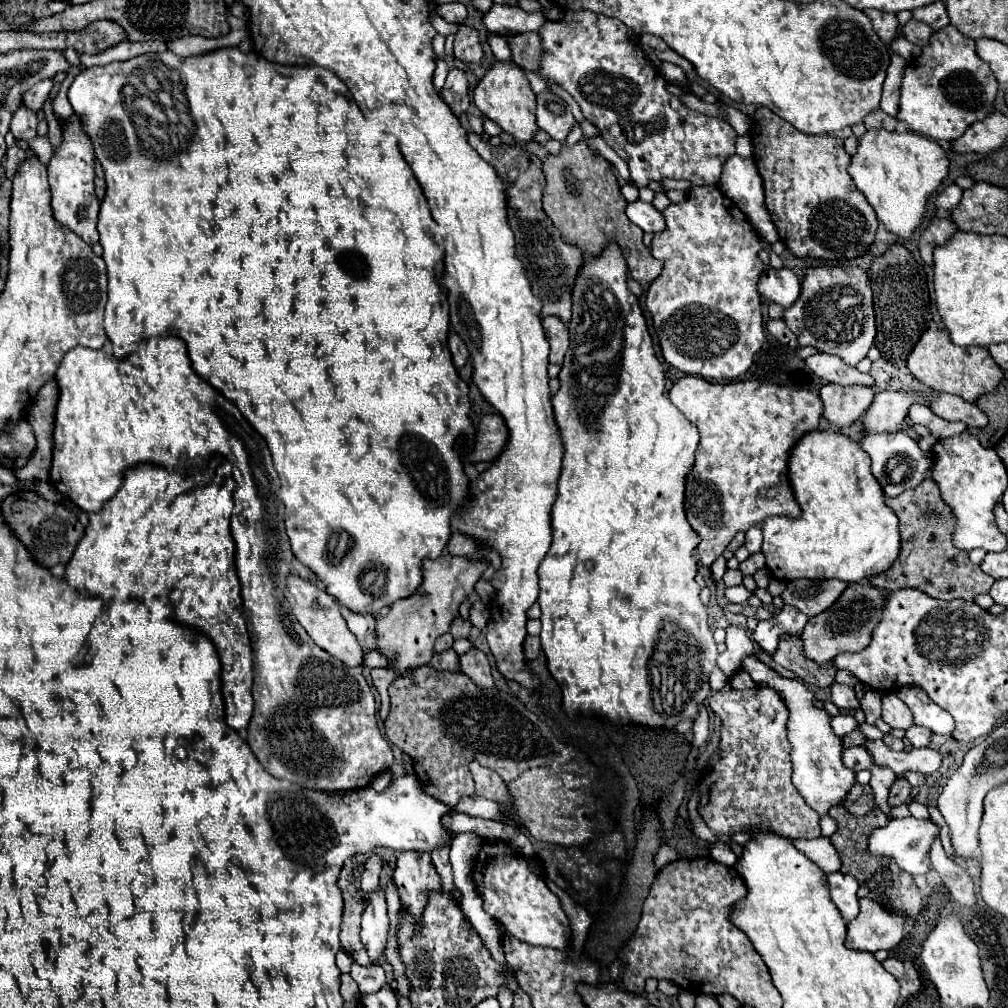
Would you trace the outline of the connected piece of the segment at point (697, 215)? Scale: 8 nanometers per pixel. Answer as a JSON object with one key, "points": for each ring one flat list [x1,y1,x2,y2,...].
{"points":[[693,186,687,196,687,200,669,204,663,210,667,228,657,232,651,244,653,256,663,262,663,272,649,286,645,304,659,336,661,354,671,366,705,380,737,380,749,370,753,356,765,342,761,294,757,284,769,266,759,258,763,244,755,228,737,204,733,204,733,200,729,200,717,186]]}

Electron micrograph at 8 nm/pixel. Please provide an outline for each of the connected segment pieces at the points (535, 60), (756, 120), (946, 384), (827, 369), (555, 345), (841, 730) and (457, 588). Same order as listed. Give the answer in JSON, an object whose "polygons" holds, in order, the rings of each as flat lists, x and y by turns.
{"polygons":[[[537,32,515,34,507,38,513,52,513,62,523,70,537,70,541,62,541,38]],[[759,108,757,114,753,116,751,142,753,142,753,158,765,186,765,206,771,214,773,224,777,226,779,238,785,242,785,246,795,258,845,262,863,256,871,248,879,220,871,204,855,188,847,172,851,156,845,152,841,138,829,134,821,136,803,134,797,128,793,128,787,120,777,118,769,108]],[[927,330,913,348,913,352,909,354,907,368,919,382,927,384,935,392,957,394,967,402,975,402,979,396,993,392,1003,378,1003,370,991,358,987,348,979,346,961,348,949,340,949,334,945,330]],[[815,354,805,358,805,364,811,368,811,372,815,372,819,378,827,380,827,382,835,382,841,386,849,386,849,384,859,384,859,386,875,386,875,380,871,378,871,374,863,374,857,368,845,364,839,356,829,356,829,354]],[[547,316,543,318,543,328,545,328,545,334,549,338,549,344,551,344,551,354,549,354,549,362,551,364,563,364,563,356,569,348,569,330,567,326,555,318,555,316]],[[839,714,839,716,831,718,831,728,839,738,843,738,845,734,849,734,857,728,857,720,853,718,853,714]],[[443,554,435,560,423,560,423,584,419,590,405,600,397,600,387,614,377,618,377,644,383,654,393,658,395,672,417,668,431,660,435,638,449,632,451,620,459,614,459,604,475,590,475,584,487,566,489,564,485,560,451,554]]]}

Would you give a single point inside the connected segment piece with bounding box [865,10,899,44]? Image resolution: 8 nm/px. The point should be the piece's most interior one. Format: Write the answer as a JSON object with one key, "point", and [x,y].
{"point":[885,25]}

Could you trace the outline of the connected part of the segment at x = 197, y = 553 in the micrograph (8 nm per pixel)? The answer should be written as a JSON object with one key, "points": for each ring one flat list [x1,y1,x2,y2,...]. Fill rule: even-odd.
{"points":[[213,458,211,464,207,466,207,472,197,472,195,476,187,476,181,472,171,472,159,466,149,466,149,464,141,464,131,468,125,474,125,484,121,486,121,490,117,492,115,498,111,498,101,512,97,514,89,514,89,526,85,528,85,536,81,538,81,544,77,544,77,552,73,554,73,558,69,560,67,568,65,568,65,582,69,586,73,586,75,590,79,590,81,594,89,594,89,596,97,596,103,600,111,600,117,594,125,594,127,598,141,598,141,594,169,594,169,604,173,606,173,620,181,622,183,626,187,626,189,630,197,630,205,636,209,636,209,642,213,642,213,652,217,652,217,656,223,662,223,700,225,700,225,722,229,724,229,728,233,728,235,732,245,730,251,716,253,716,253,696,251,696,251,684,253,684,253,660,251,660,251,642,245,640,249,638,247,634,247,622,245,616,241,612,243,600,241,600,241,582,237,578,235,572,235,564,233,564,233,554,235,554,235,542,231,538,229,532,229,518,231,518,231,510,233,510,233,492,235,492,235,480,231,478,231,464,225,458]]}

